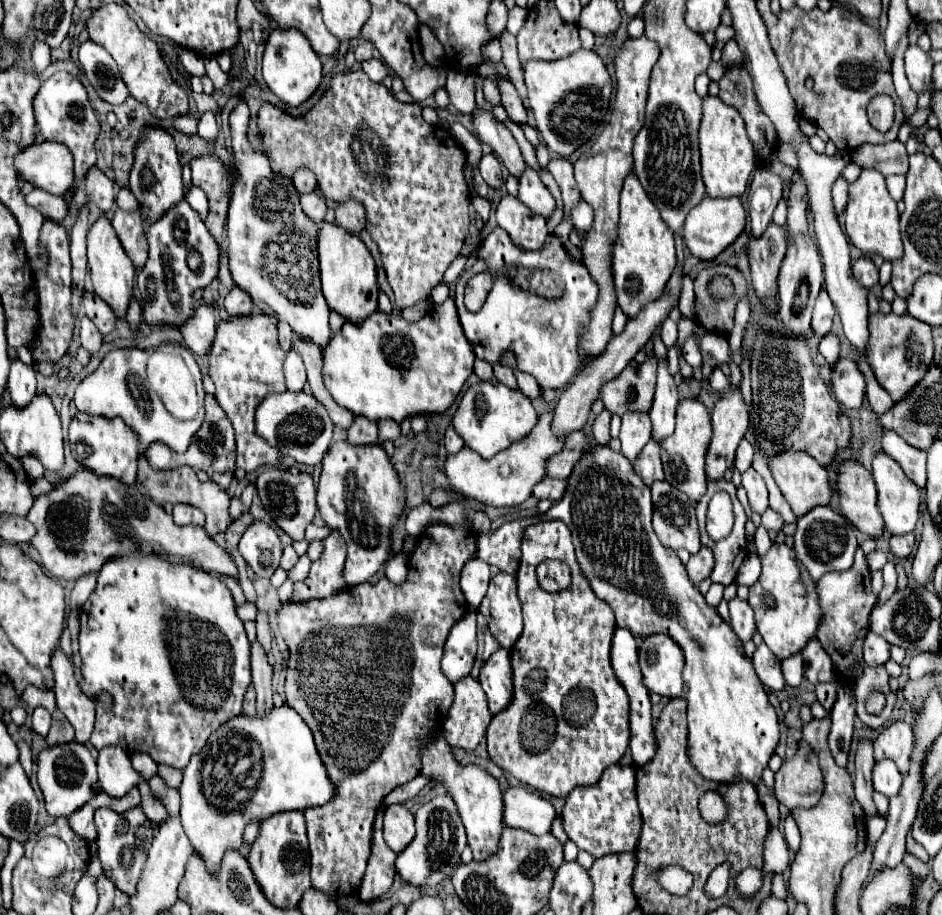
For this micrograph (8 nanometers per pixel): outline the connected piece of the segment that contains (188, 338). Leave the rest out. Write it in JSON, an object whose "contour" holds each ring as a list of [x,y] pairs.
{"contour":[[[204,302],[196,308],[194,316],[180,328],[180,334],[188,348],[196,354],[206,354],[210,340],[216,330],[216,306],[214,302]]]}

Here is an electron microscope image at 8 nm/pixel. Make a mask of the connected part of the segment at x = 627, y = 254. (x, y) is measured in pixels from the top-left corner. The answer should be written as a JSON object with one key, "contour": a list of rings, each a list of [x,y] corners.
{"contour":[[[632,172],[624,180],[620,194],[620,220],[618,236],[612,244],[612,278],[618,296],[618,306],[628,314],[636,316],[646,304],[658,300],[664,294],[668,278],[676,266],[674,234],[660,218],[658,208],[648,198],[638,176]]]}

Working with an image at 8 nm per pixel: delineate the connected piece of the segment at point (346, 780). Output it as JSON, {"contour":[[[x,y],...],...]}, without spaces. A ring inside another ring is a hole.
{"contour":[[[432,524],[418,538],[418,548],[408,558],[406,584],[396,586],[388,578],[380,578],[376,584],[364,582],[320,600],[282,602],[276,610],[278,628],[290,650],[284,686],[286,702],[312,730],[318,754],[336,790],[334,798],[324,806],[304,810],[312,858],[312,888],[330,898],[350,896],[360,886],[370,858],[376,806],[394,788],[410,782],[418,774],[416,744],[422,732],[436,732],[450,710],[454,686],[442,676],[438,664],[450,628],[466,612],[466,600],[458,582],[462,566],[474,558],[474,534],[470,526],[452,528]]]}

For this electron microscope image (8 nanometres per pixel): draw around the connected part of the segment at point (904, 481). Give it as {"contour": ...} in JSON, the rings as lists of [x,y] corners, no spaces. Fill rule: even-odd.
{"contour":[[[878,452],[874,462],[872,462],[872,476],[878,486],[878,508],[884,518],[886,530],[890,534],[902,536],[908,532],[914,532],[916,522],[918,522],[918,510],[920,510],[920,488],[902,472],[900,464],[886,456],[884,452]]]}

